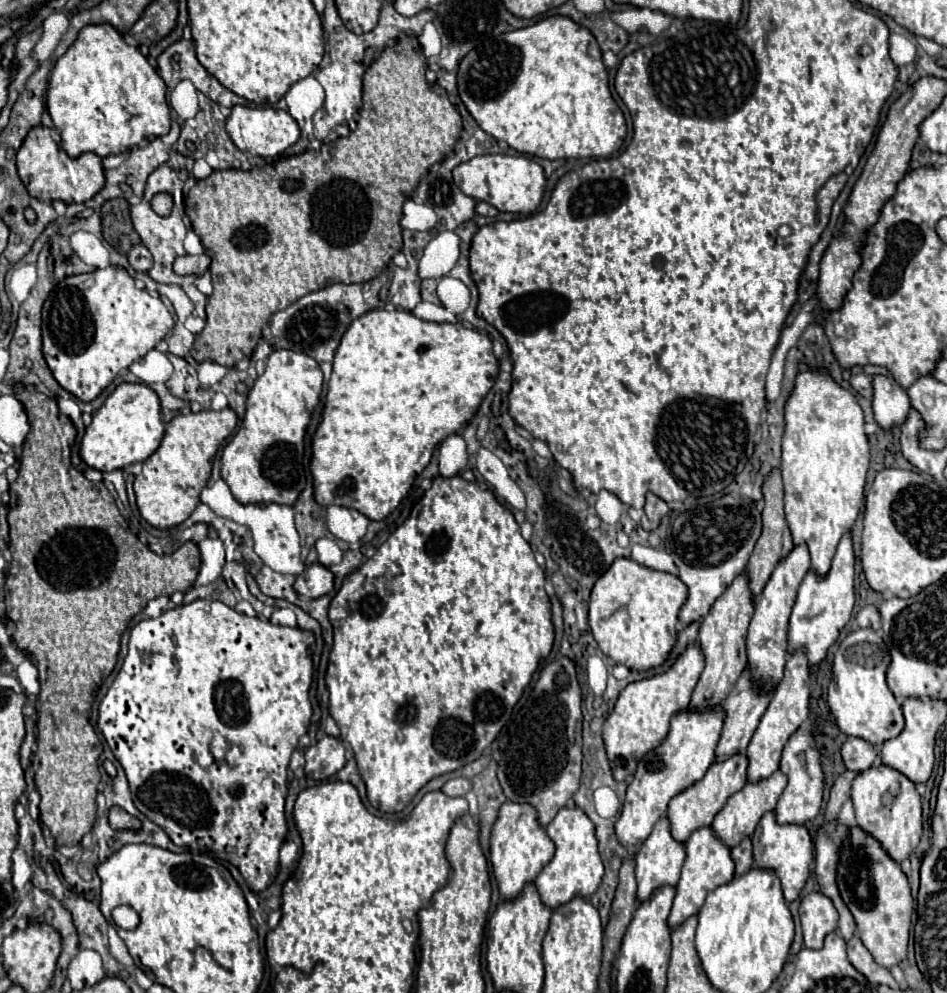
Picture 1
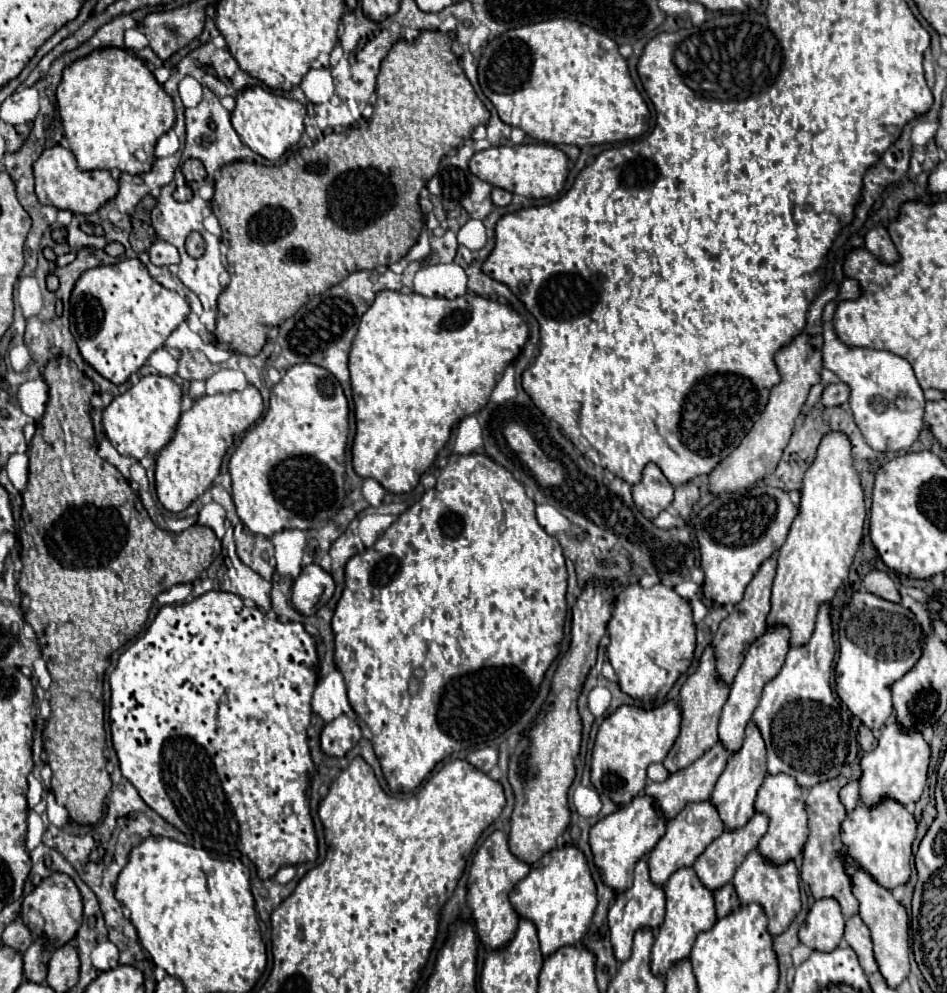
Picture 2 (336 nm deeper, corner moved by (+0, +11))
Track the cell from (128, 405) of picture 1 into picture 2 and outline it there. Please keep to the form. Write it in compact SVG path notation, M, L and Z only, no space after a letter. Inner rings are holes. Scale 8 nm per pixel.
M146 375L126 393L112 399L112 403L104 409L104 431L112 447L124 455L142 459L146 455L156 455L174 435L176 423L180 417L180 401L182 389L176 385L172 377L164 375Z

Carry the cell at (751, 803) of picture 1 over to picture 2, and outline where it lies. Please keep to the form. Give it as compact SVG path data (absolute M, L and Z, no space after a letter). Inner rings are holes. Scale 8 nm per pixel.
M754 813L754 817L744 825L744 827L738 827L738 829L724 829L724 833L720 837L716 837L708 847L706 851L694 861L694 871L696 875L700 877L700 881L708 887L708 889L718 889L722 885L726 885L728 881L732 881L732 875L736 871L736 867L744 861L744 857L758 847L758 841L760 837L766 833L766 827L768 827L768 817L764 813Z

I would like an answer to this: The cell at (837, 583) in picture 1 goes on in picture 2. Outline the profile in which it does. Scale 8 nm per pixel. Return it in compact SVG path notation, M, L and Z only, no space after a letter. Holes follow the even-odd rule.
M830 603L822 605L816 629L802 649L790 649L780 673L766 683L752 721L762 731L768 749L768 773L788 773L808 789L820 781L840 775L850 747L850 719L842 717L840 703L834 703L830 689L830 669L836 655ZM796 701L796 703L792 703ZM808 701L808 703L798 703ZM820 701L820 703L812 703Z

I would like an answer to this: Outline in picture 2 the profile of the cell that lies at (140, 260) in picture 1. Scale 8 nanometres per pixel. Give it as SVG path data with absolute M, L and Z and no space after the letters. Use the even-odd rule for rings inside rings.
M156 241L150 249L148 249L148 255L150 255L150 261L154 265L170 265L170 263L178 263L180 261L180 255L176 251L174 245L166 243L166 241Z

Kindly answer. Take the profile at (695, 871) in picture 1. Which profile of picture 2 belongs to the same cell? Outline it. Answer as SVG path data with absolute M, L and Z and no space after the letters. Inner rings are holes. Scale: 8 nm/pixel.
M692 867L678 869L668 883L664 885L666 891L666 919L658 927L654 945L652 945L652 973L666 973L668 967L684 957L690 955L690 949L696 941L700 931L710 929L716 923L716 909L714 909L714 893L702 885L698 875Z

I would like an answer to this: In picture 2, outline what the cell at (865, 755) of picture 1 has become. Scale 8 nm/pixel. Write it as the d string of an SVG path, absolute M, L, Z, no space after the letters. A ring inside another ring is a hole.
M860 725L860 731L858 731L858 743L862 747L862 751L872 751L874 745L876 745L876 739L872 735L872 731L864 725Z

